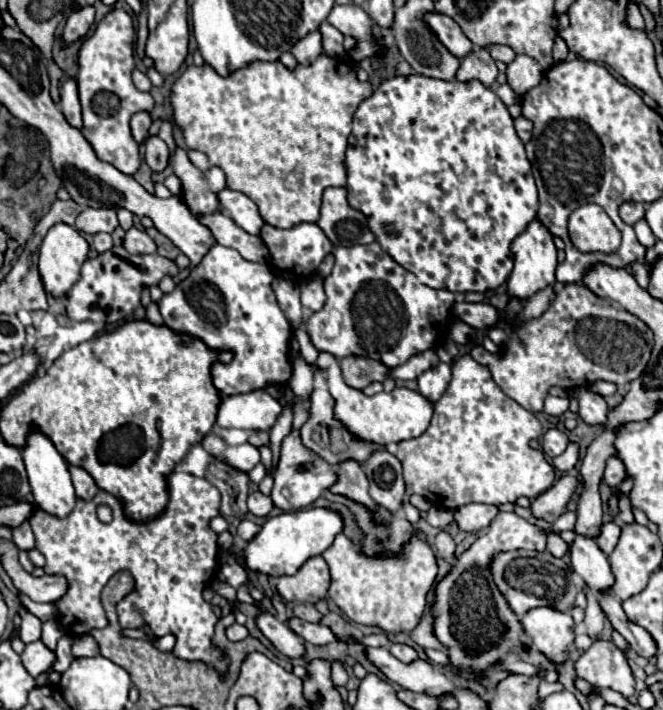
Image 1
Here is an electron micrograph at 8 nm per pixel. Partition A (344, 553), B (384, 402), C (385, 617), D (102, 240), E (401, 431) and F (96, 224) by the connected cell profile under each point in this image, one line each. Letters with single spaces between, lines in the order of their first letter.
A C
B E
D
F

